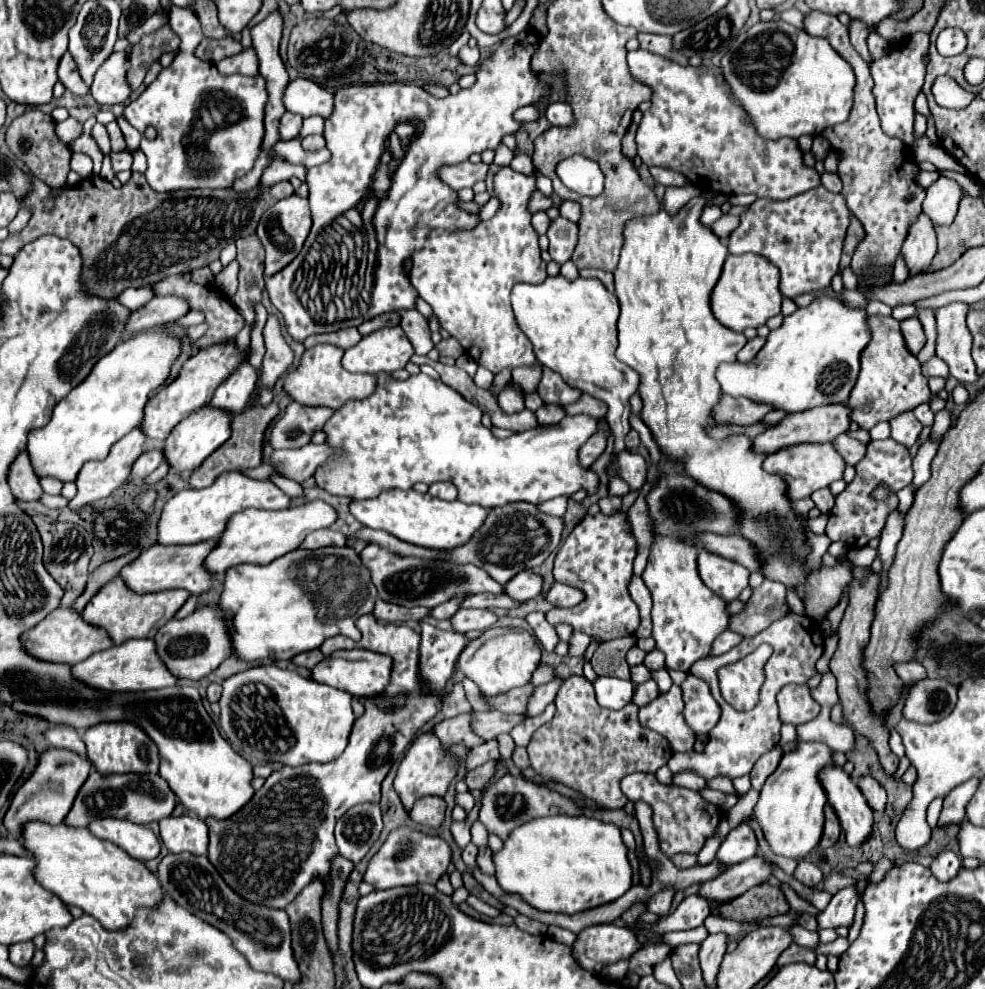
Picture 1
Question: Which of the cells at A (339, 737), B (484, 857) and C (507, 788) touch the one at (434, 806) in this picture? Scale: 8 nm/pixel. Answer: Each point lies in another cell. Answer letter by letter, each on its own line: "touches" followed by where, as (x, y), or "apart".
A: apart
B: apart
C: apart

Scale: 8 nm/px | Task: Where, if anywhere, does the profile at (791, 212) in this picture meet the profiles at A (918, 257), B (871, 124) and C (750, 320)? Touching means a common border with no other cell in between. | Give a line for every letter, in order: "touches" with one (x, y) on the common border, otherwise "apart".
A: apart
B: touches (846, 203)
C: touches (769, 261)

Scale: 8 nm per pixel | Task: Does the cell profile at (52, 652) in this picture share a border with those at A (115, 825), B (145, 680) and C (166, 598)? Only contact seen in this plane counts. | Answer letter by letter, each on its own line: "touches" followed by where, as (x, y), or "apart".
A: apart
B: touches (91, 655)
C: touches (98, 626)

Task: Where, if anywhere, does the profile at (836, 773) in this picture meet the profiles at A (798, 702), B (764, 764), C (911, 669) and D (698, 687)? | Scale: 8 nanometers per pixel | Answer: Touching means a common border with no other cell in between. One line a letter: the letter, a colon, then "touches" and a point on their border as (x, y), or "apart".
A: apart
B: apart
C: apart
D: apart

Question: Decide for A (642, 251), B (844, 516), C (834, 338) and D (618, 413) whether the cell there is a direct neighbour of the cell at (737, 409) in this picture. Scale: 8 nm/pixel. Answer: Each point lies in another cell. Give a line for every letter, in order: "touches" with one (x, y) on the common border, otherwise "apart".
A: touches (714, 416)
B: apart
C: touches (749, 399)
D: apart

